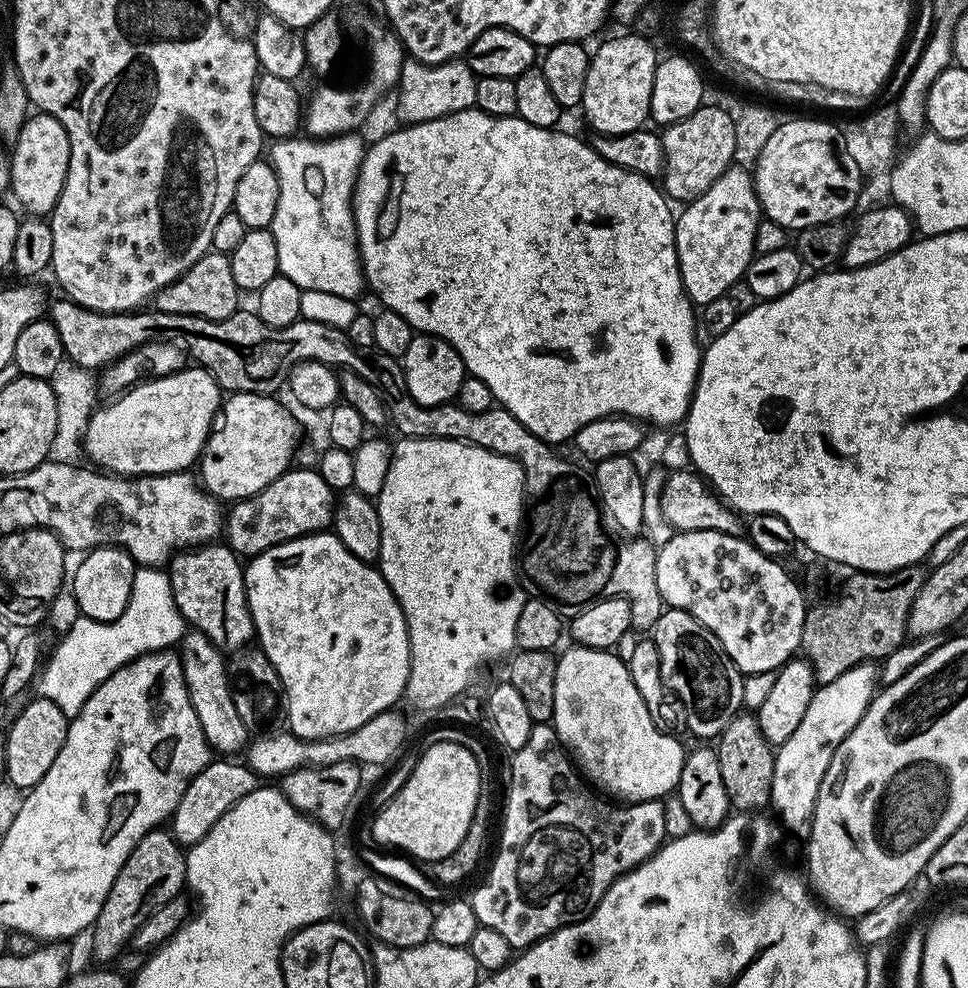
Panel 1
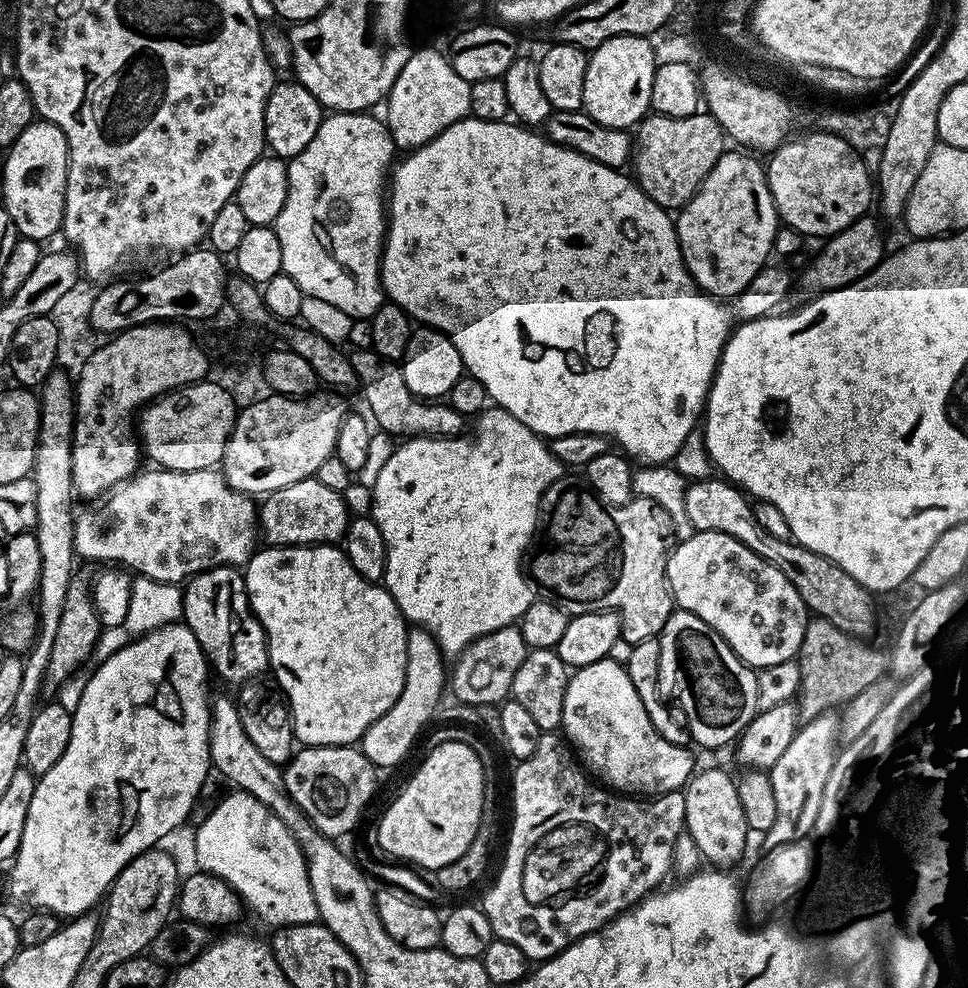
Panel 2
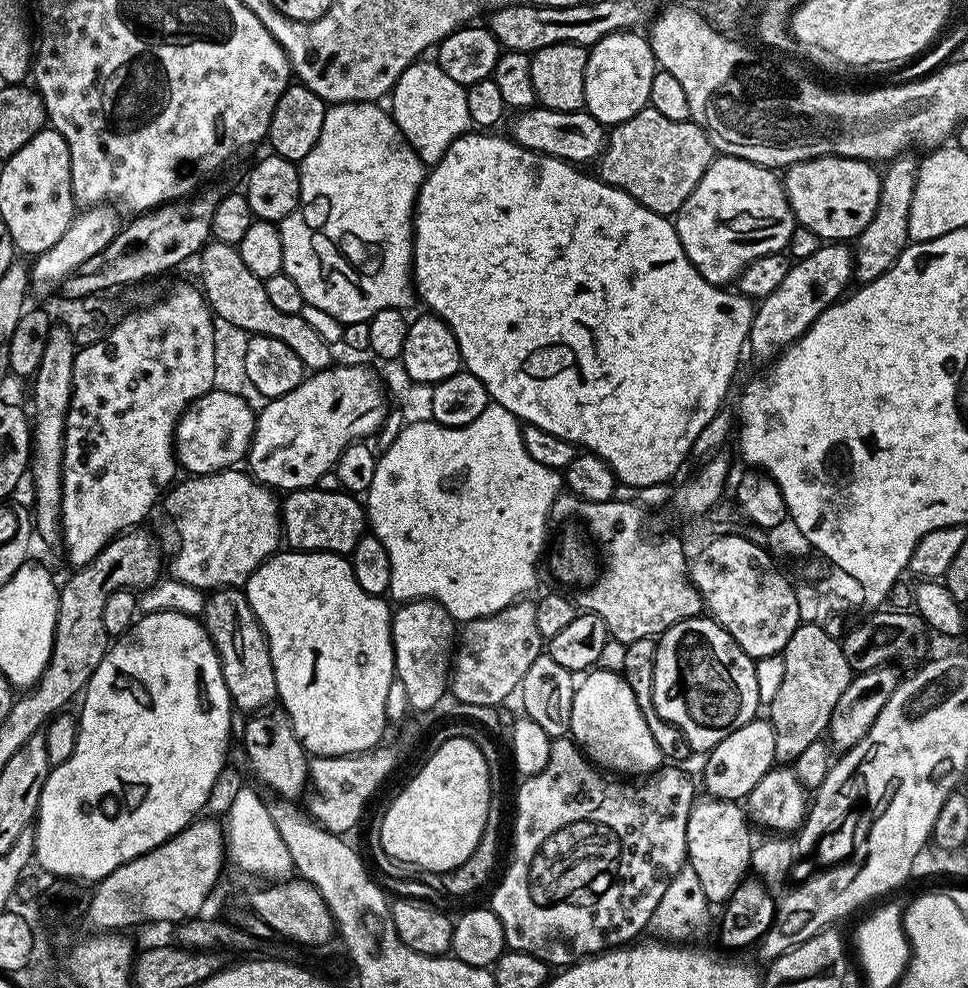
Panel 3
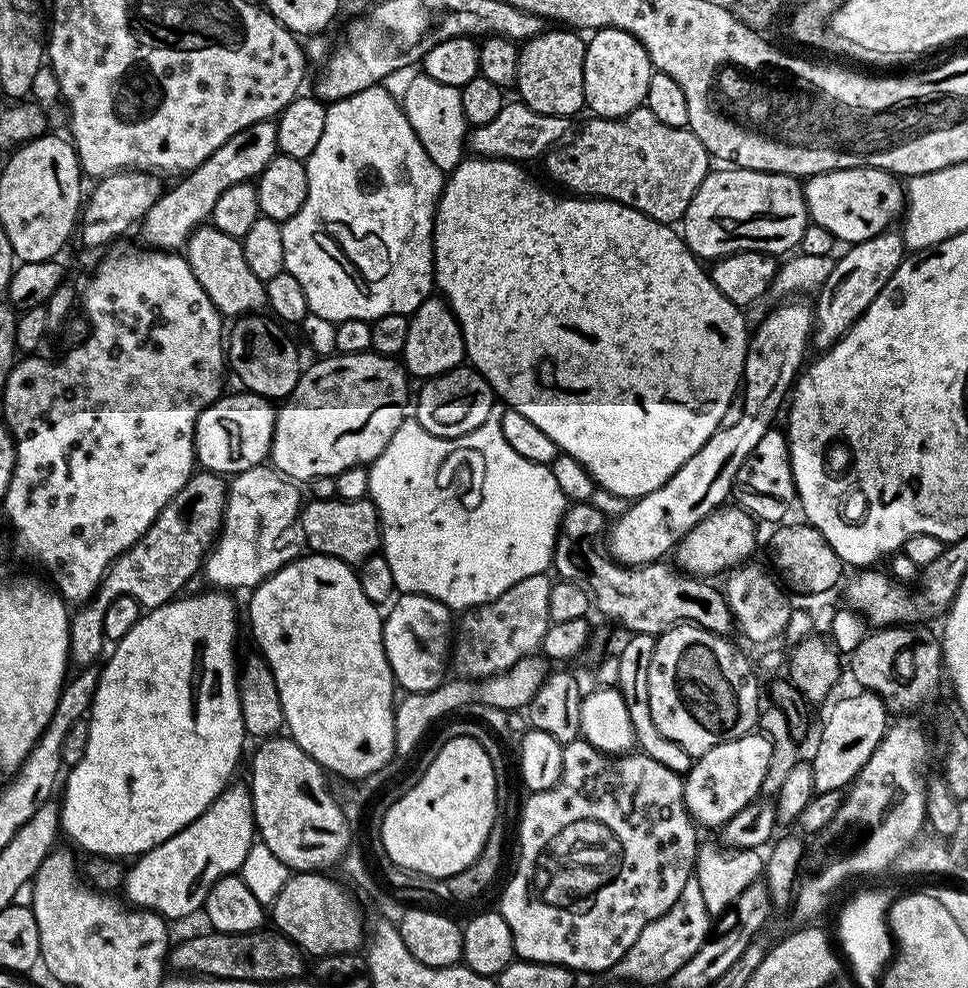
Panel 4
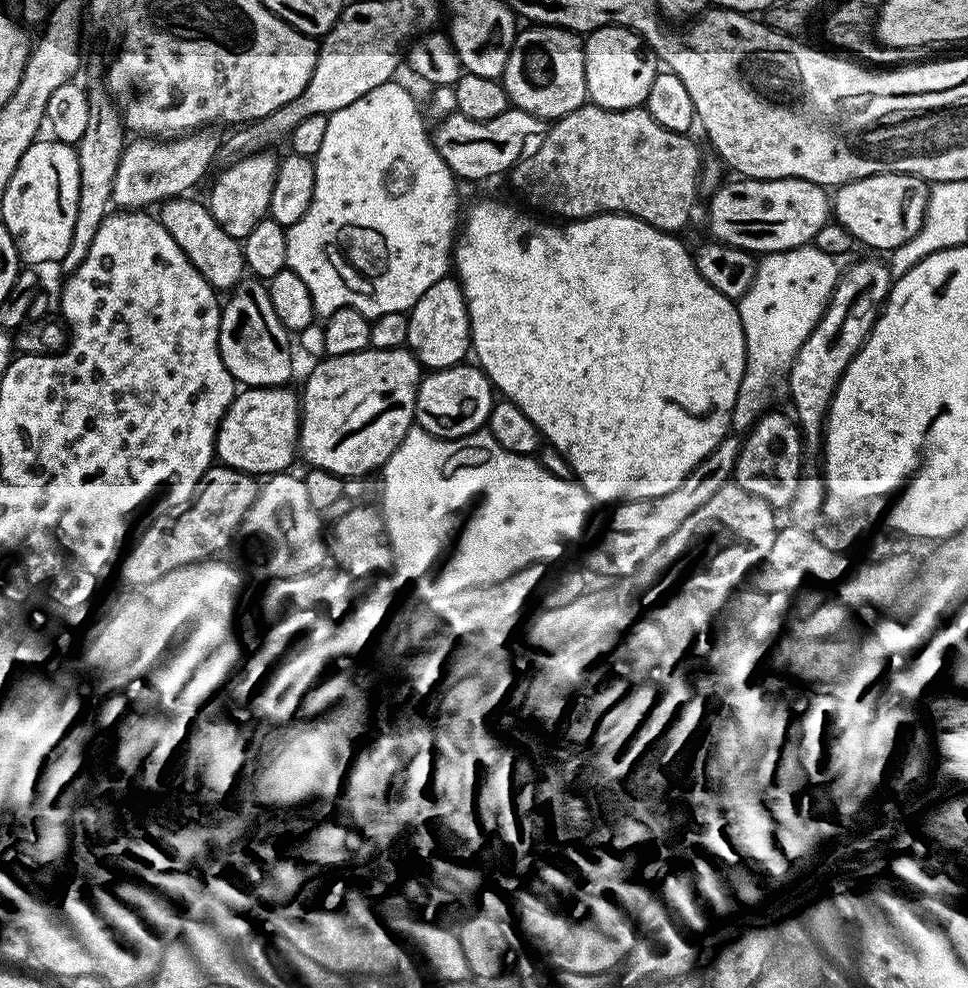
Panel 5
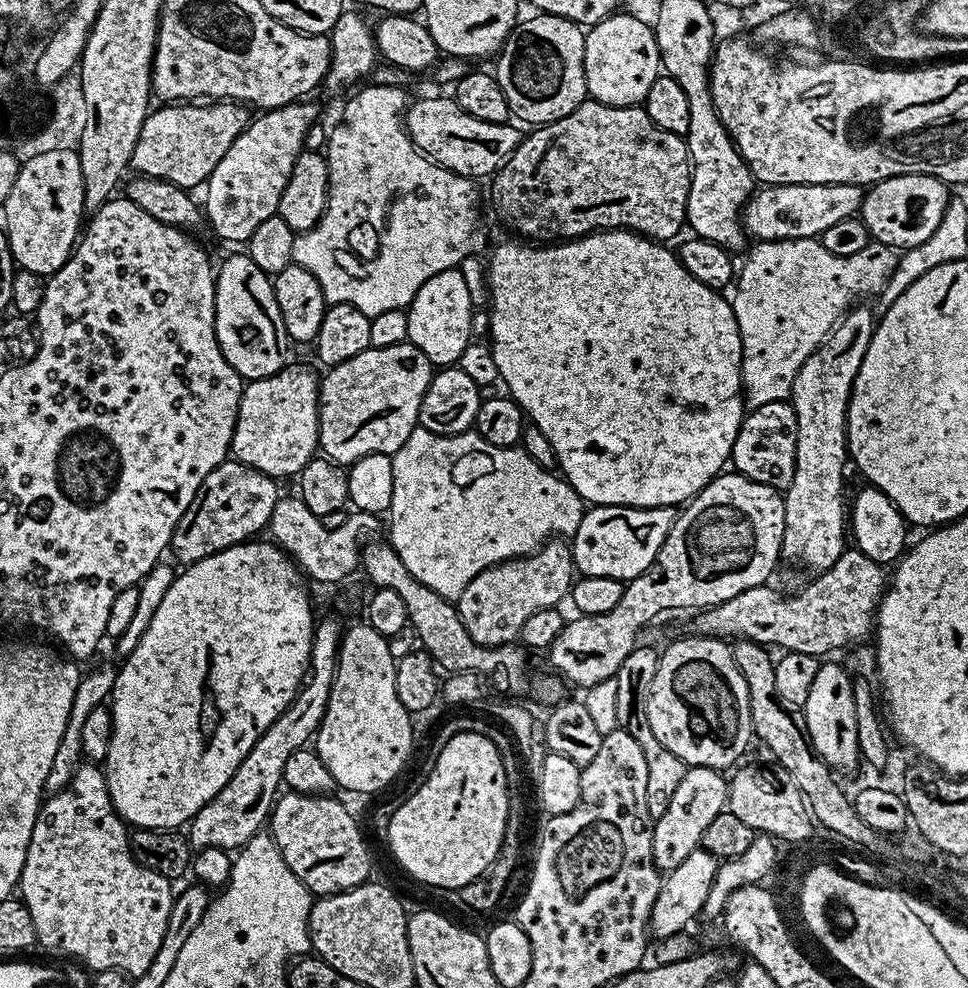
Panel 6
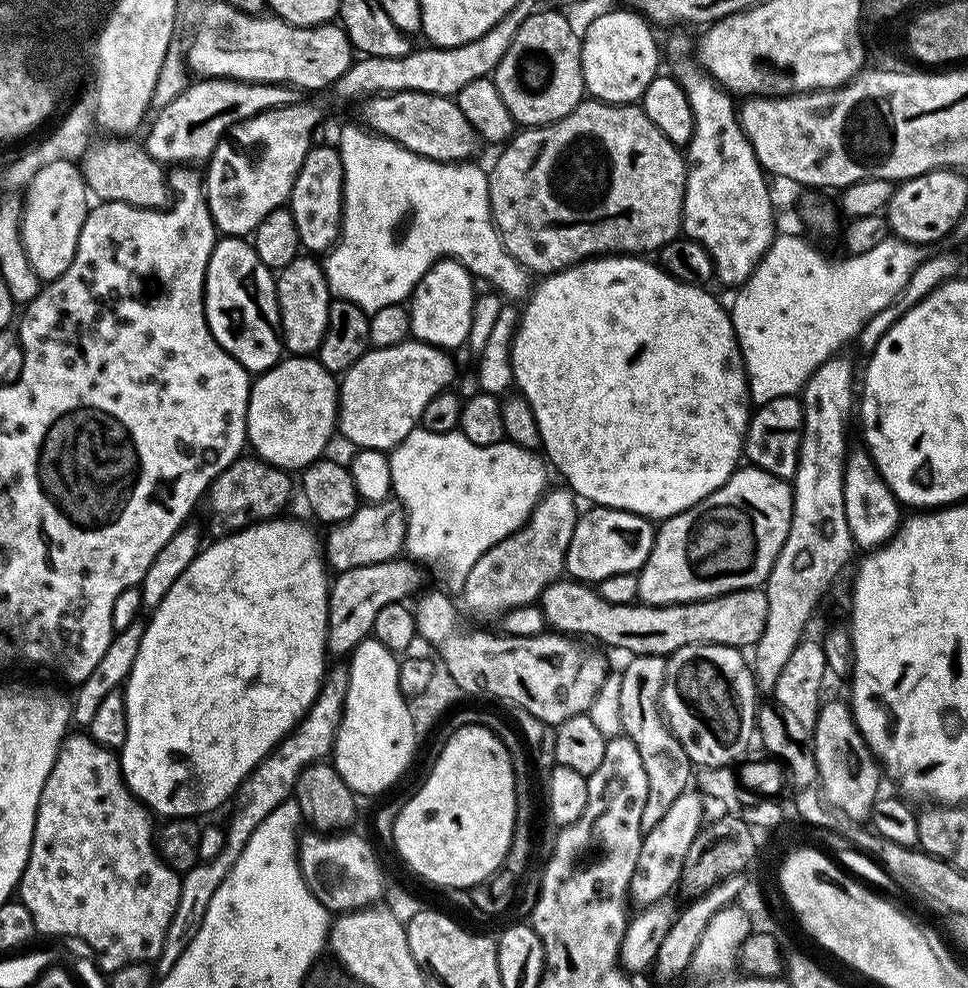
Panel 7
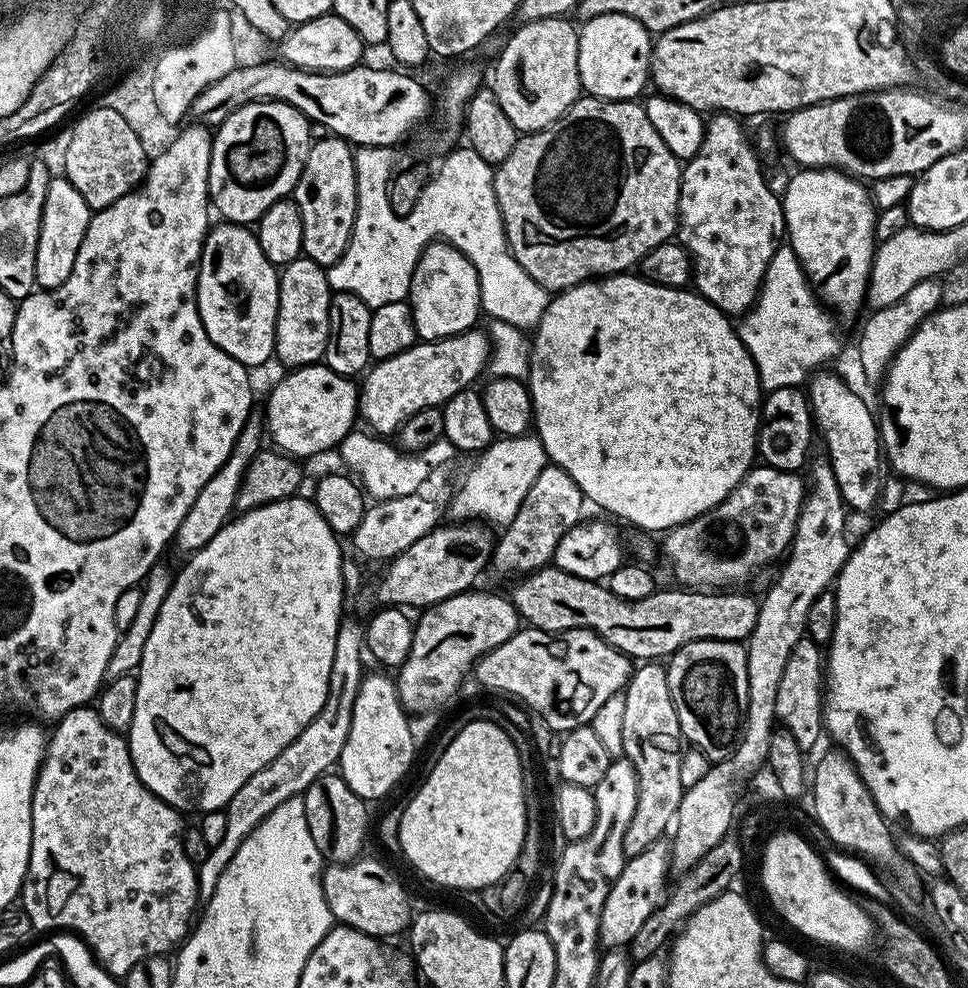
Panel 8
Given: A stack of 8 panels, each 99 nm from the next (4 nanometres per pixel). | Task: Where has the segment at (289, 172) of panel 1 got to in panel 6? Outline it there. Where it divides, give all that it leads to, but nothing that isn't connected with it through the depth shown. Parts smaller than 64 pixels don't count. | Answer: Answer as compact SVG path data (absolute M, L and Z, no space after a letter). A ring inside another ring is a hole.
M375 82L369 84L369 88L361 87L359 89L361 92L357 96L352 96L345 102L344 113L341 114L340 121L327 133L328 148L326 147L326 155L328 169L330 170L330 182L328 183L326 210L320 221L310 231L297 235L294 242L292 263L310 270L310 274L314 274L314 278L318 278L318 286L322 286L322 294L328 304L353 304L358 306L358 310L362 310L362 314L373 317L386 310L407 309L426 281L434 278L434 274L442 274L442 270L450 270L463 265L463 260L471 252L476 252L483 246L484 236L482 233L476 232L476 227L480 224L480 196L476 193L475 186L472 185L475 183L469 177L459 176L458 173L451 172L448 168L429 160L408 136L408 130L404 127L406 99L404 100L403 91L405 89L400 86L395 88L382 86Z

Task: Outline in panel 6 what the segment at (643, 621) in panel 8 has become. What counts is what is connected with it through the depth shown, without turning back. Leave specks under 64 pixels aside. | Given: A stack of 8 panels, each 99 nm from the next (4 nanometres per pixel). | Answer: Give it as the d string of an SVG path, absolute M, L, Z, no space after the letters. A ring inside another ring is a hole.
M846 550L834 562L830 570L819 573L813 584L808 584L801 590L800 596L783 596L775 592L768 584L759 584L750 590L742 590L734 598L721 604L714 604L711 608L697 611L692 620L691 631L698 636L711 636L713 638L739 638L752 640L756 644L771 646L773 649L782 648L785 653L797 652L824 658L827 652L836 652L851 649L864 642L874 632L876 609L880 607L880 598L886 591L885 569L857 550Z

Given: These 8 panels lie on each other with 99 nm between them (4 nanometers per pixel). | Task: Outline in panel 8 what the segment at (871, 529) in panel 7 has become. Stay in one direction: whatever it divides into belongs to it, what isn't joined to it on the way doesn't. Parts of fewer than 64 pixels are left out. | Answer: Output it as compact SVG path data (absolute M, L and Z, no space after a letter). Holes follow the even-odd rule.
M821 370L811 377L806 384L806 395L809 404L812 405L812 419L815 431L824 439L826 459L831 462L831 469L834 470L834 478L838 481L839 492L843 496L845 505L849 509L856 509L860 512L868 511L872 506L877 505L880 496L880 489L884 481L884 473L880 466L882 464L883 451L880 447L880 425L875 411L868 409L868 404L843 380L835 376L829 370Z

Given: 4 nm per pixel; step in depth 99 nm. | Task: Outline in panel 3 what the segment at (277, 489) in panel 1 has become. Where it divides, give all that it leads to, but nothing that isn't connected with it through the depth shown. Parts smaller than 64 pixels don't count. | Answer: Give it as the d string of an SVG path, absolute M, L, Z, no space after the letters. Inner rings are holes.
M313 486L297 488L285 496L288 497L283 497L280 506L280 523L289 549L297 552L333 552L336 556L348 558L366 535L365 505L351 492L331 492Z

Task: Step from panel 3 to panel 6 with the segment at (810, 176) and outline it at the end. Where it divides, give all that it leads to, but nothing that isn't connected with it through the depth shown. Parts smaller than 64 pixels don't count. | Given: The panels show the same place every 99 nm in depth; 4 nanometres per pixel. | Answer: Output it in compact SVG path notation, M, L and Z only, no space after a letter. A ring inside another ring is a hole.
M902 174L879 180L865 191L858 213L868 228L868 235L877 244L897 250L922 246L938 226L950 199L949 185L926 174Z

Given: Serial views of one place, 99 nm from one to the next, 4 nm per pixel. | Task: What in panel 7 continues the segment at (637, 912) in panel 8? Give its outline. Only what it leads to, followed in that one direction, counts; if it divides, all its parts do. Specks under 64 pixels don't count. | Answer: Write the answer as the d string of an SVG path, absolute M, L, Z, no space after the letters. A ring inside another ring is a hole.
M685 790L678 798L674 798L674 806L666 810L662 822L658 822L654 830L644 833L644 841L638 854L638 866L630 882L630 900L633 905L647 906L661 903L667 897L664 895L672 887L675 889L679 885L687 850L706 820L704 802L706 803L705 797L700 792Z

